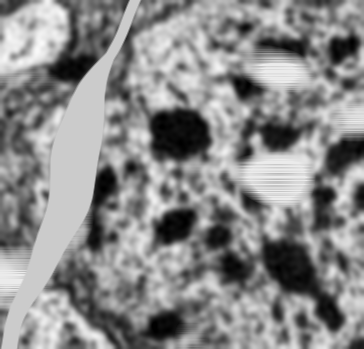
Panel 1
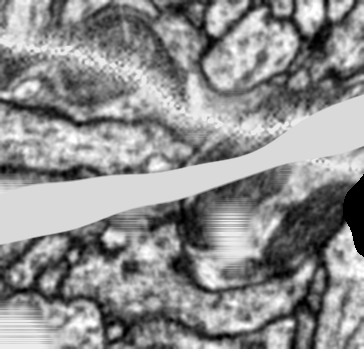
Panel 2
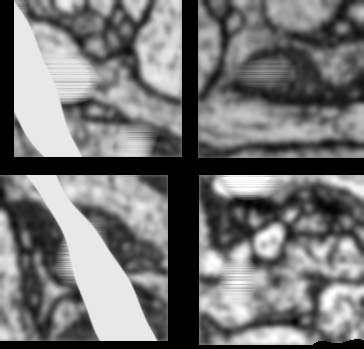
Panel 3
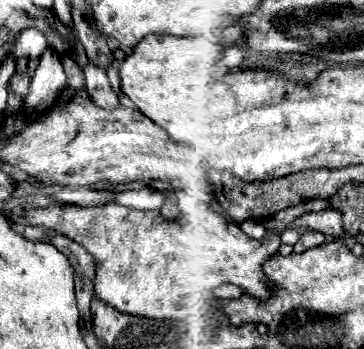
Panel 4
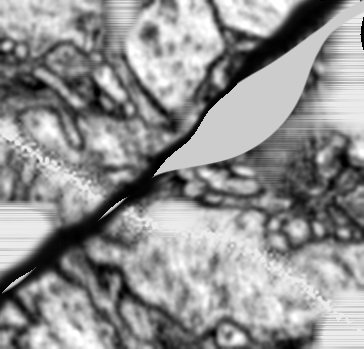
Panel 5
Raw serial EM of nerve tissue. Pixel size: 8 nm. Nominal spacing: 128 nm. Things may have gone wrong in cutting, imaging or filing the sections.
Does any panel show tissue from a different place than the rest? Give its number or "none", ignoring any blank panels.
1

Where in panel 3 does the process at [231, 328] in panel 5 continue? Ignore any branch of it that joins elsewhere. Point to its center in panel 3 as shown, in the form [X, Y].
[267, 242]

